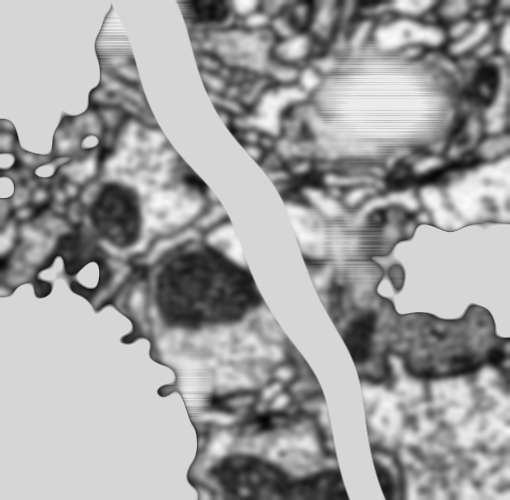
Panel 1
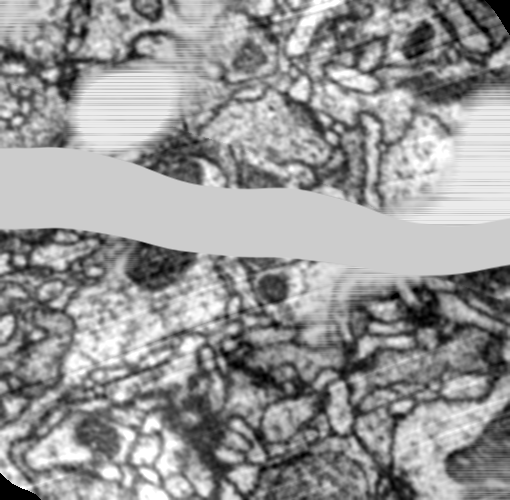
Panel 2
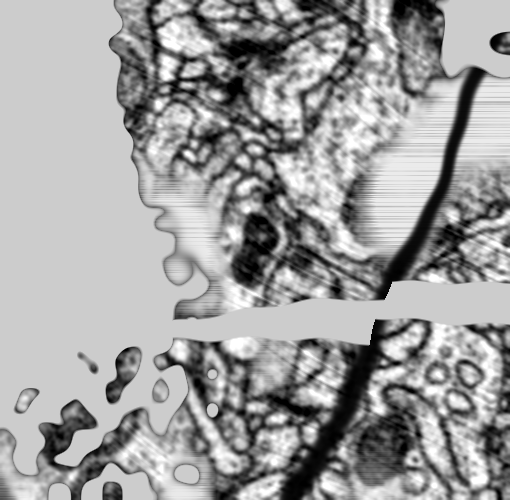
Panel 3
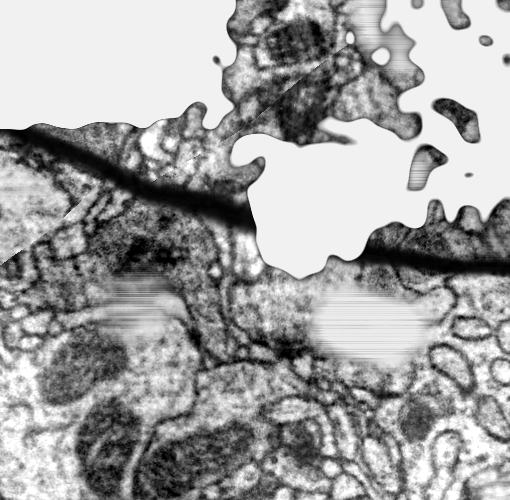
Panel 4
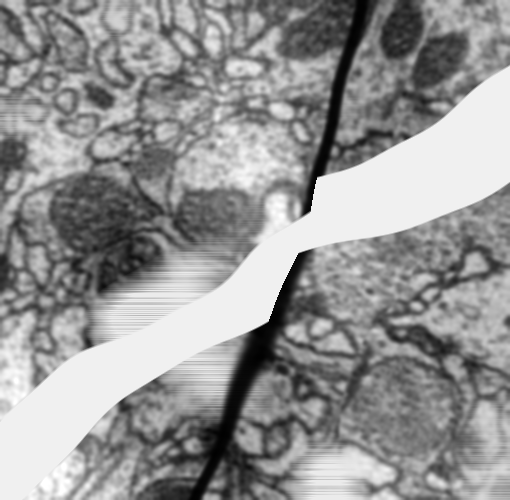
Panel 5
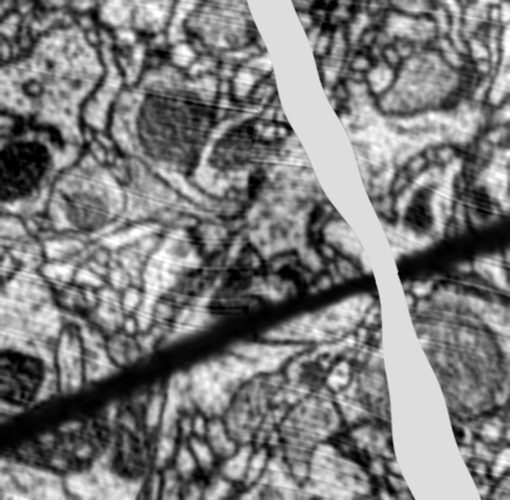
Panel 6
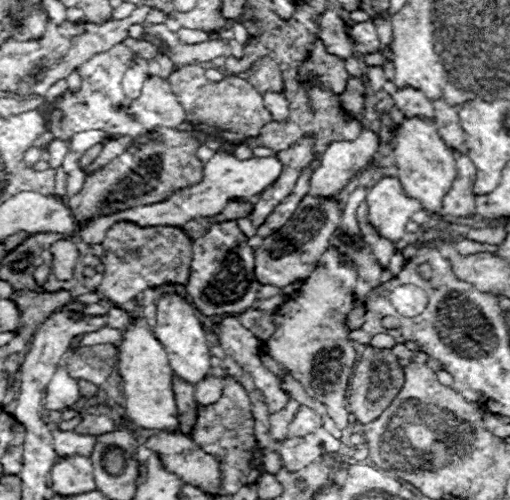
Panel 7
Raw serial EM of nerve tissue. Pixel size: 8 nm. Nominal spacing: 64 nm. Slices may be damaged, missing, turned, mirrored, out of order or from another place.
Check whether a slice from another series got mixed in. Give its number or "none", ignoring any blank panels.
7

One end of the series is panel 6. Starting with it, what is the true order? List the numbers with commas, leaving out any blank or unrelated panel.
6, 3, 2, 4, 5, 1

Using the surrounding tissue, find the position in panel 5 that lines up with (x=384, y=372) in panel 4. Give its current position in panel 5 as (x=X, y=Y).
(x=165, y=96)

